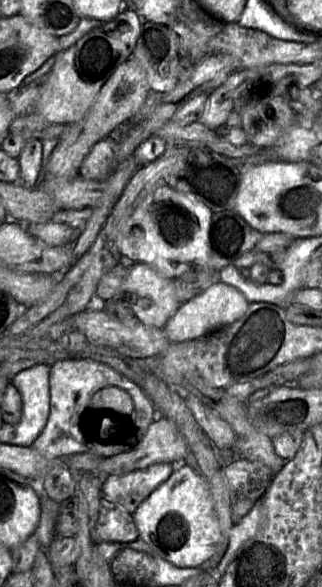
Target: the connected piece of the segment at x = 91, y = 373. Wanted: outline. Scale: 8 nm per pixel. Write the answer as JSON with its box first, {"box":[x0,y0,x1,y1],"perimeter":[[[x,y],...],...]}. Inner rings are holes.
{"box":[32,357,157,460],"perimeter":[[[72,357],[61,359],[51,364],[49,391],[49,417],[44,429],[32,444],[35,450],[49,460],[75,453],[89,452],[101,457],[110,457],[129,451],[139,443],[148,427],[157,418],[157,411],[153,403],[136,383],[109,365],[95,360]],[[114,385],[130,393],[133,399],[134,409],[132,414],[125,419],[125,422],[128,421],[128,430],[125,434],[114,436],[114,433],[118,432],[117,429],[114,429],[112,432],[107,432],[99,428],[99,432],[107,434],[106,437],[99,438],[96,437],[95,433],[91,434],[90,432],[90,430],[93,431],[90,423],[96,423],[96,420],[99,419],[98,416],[93,415],[93,412],[98,413],[98,411],[91,411],[92,413],[88,419],[87,412],[90,410],[88,404],[93,395],[99,390]],[[104,438],[111,441],[106,441]]]}

